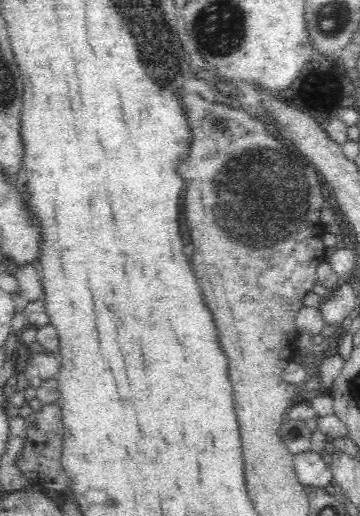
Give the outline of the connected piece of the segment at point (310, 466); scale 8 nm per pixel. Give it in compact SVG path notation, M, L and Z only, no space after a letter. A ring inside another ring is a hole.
M306 451L294 455L293 461L297 479L305 488L325 487L334 483L331 468L320 453Z

